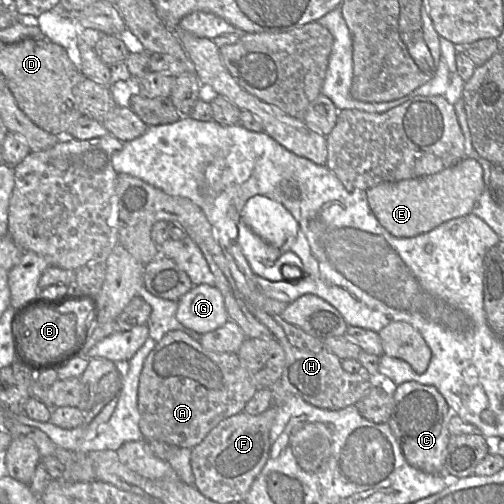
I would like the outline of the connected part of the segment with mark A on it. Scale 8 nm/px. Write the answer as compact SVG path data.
M181 330L169 331L148 354L140 375L140 431L147 441L192 450L222 420L243 411L256 390L237 353L214 352Z

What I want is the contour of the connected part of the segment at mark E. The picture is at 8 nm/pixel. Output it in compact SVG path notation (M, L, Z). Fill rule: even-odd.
M463 158L454 166L435 174L378 184L369 188L366 196L373 214L391 235L411 238L470 214L483 190L481 165L474 159Z

